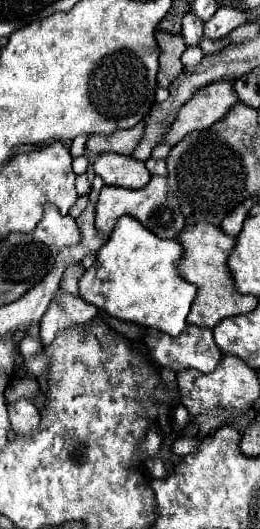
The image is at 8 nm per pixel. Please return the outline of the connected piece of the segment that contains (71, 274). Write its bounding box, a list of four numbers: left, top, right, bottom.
[61,264,85,294]

